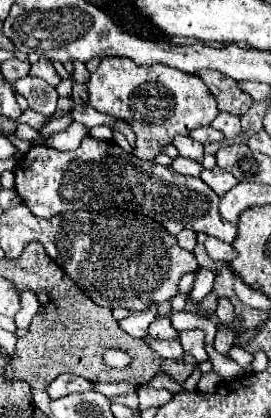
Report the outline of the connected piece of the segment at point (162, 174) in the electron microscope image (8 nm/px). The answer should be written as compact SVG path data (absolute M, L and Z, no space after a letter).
M86 136L82 144L72 152L58 152L46 146L34 146L28 150L28 154L18 162L16 170L16 194L22 198L22 204L28 206L28 210L38 218L52 218L56 214L68 212L68 210L130 210L140 212L156 222L160 222L172 236L176 236L184 228L192 228L194 232L204 232L208 236L214 236L224 242L236 240L236 226L224 220L218 212L218 196L200 180L200 178L188 178L180 176L178 172L172 172L168 166L160 166L156 162L140 160L130 152L124 152L114 142L100 142L92 136Z

